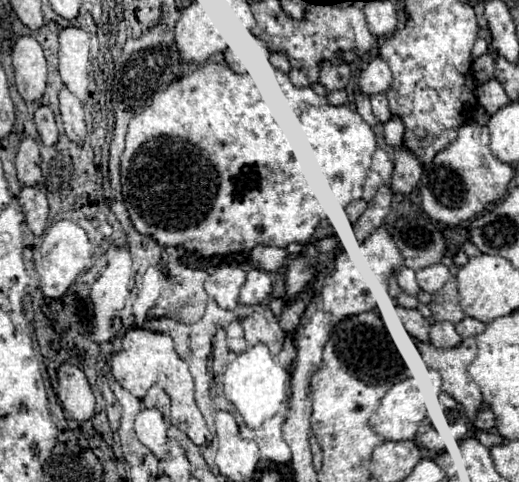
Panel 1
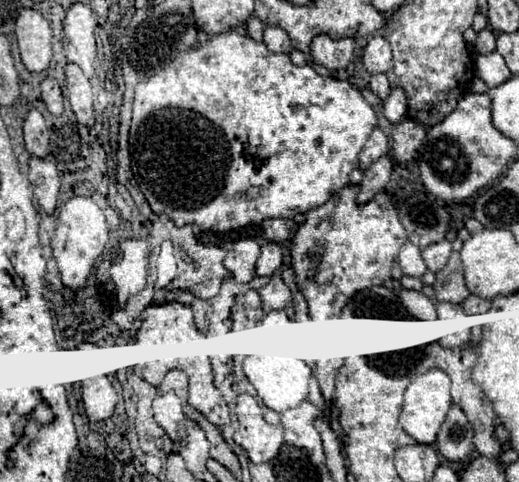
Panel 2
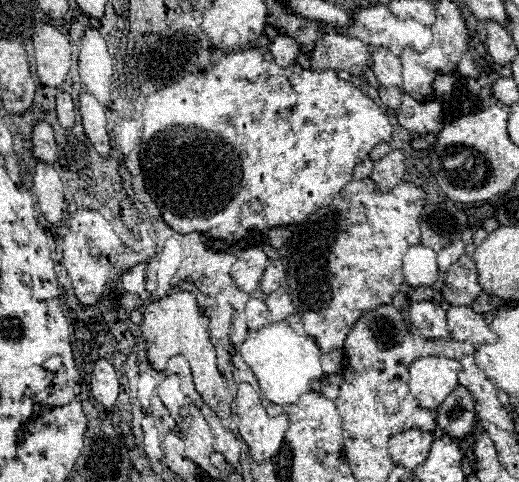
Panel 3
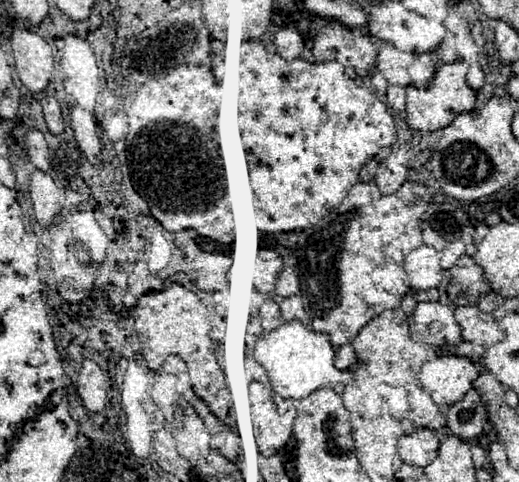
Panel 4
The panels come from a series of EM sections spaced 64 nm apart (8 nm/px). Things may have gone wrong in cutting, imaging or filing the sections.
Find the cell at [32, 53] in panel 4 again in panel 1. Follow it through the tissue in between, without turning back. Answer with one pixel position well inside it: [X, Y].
[30, 67]

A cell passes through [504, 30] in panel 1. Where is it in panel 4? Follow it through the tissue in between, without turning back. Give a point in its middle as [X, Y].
[511, 46]

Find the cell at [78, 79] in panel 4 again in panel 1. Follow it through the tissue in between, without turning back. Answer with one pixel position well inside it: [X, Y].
[74, 42]

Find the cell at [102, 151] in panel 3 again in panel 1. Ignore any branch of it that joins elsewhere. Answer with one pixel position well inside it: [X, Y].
[71, 113]

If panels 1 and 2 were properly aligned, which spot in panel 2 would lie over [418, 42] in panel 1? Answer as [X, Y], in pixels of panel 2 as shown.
[418, 19]

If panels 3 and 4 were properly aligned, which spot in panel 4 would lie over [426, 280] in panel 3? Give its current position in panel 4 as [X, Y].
[429, 281]

